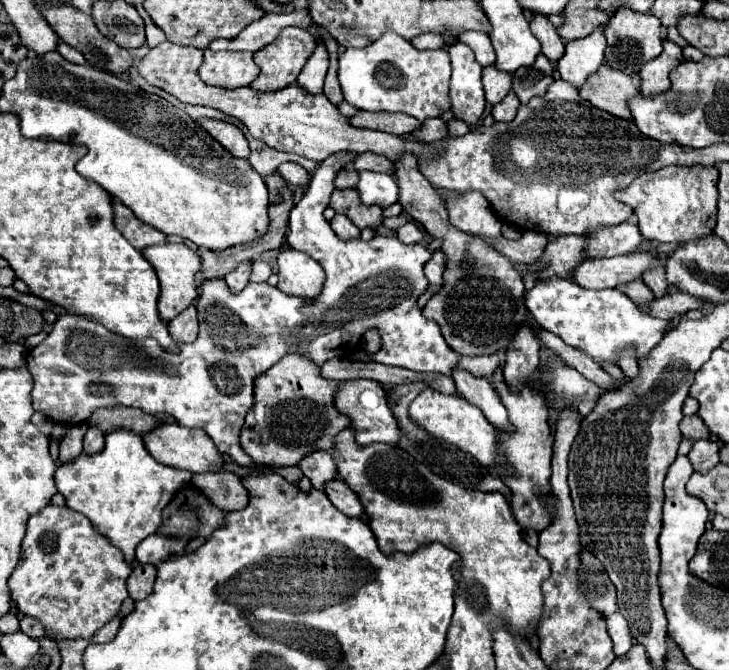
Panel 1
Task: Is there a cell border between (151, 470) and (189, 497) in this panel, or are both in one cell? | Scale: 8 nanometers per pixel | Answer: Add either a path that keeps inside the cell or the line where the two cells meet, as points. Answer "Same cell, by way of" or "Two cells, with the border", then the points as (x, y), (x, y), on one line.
Two cells, with the border (157, 532), (160, 524), (162, 524), (162, 512), (165, 510), (165, 507), (180, 490), (192, 484)

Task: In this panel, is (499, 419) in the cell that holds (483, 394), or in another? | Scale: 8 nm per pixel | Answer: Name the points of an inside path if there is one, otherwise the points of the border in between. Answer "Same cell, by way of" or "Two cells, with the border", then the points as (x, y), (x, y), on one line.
Same cell, by way of (492, 406)

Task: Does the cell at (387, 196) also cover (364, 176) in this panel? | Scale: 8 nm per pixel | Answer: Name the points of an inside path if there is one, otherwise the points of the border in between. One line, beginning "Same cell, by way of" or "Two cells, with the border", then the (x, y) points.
Same cell, by way of (381, 195)

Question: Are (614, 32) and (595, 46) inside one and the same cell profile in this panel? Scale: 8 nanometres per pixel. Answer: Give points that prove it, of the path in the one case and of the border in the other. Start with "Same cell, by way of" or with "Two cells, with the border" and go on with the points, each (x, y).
Two cells, with the border (604, 26), (603, 37), (606, 39), (604, 62)

